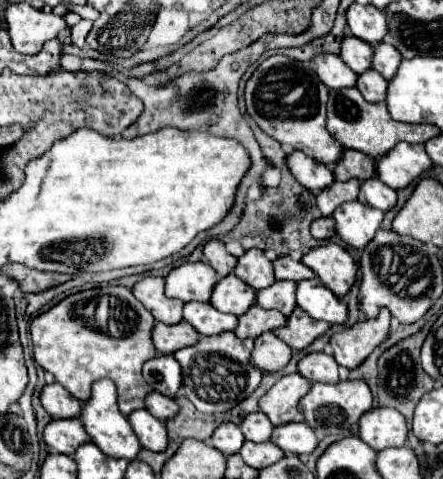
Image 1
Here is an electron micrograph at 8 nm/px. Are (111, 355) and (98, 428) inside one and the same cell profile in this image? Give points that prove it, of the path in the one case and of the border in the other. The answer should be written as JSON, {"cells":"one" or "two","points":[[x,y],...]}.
{"cells":"two","points":[[83,403],[89,400],[92,385],[97,380],[110,378],[117,385],[119,410],[128,417]]}

